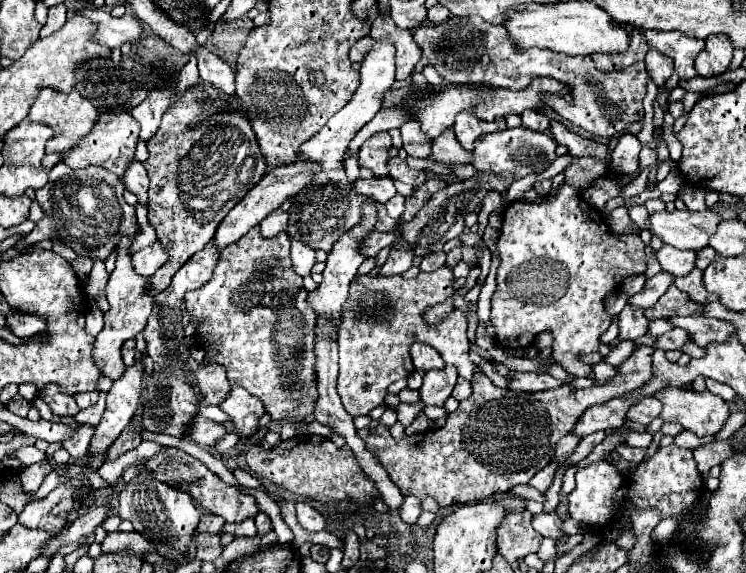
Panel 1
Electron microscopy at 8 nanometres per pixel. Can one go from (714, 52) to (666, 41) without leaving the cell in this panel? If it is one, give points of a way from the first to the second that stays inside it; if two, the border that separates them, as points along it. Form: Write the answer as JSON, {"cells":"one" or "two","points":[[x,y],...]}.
{"cells":"two","points":[[697,75],[694,64],[696,58],[698,57],[698,54],[700,54],[700,52],[705,48],[705,39]]}

